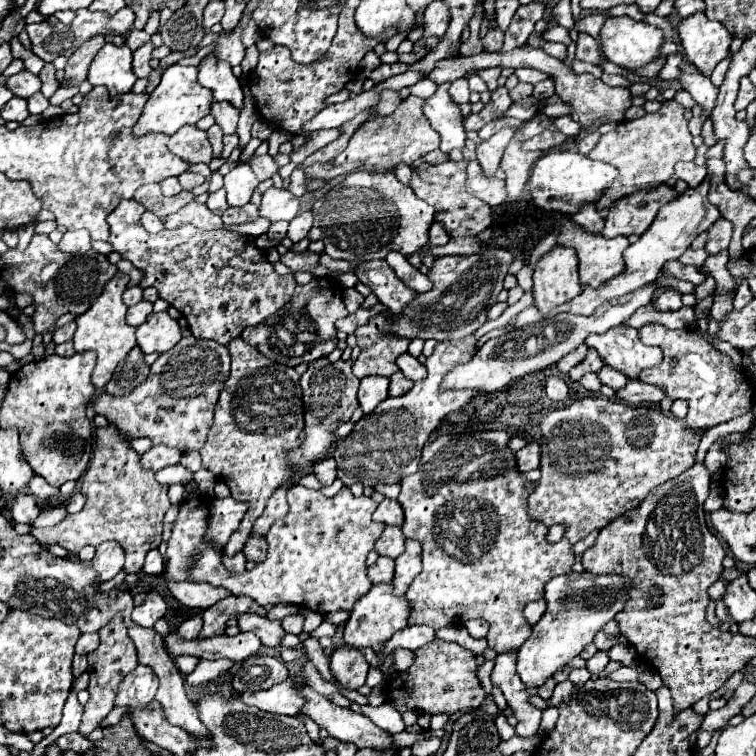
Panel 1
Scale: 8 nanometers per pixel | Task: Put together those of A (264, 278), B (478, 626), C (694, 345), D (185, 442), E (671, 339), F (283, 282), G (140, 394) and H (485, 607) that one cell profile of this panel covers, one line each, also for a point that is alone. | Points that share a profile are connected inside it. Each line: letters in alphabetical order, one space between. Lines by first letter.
A F
B
C E
D G
H

